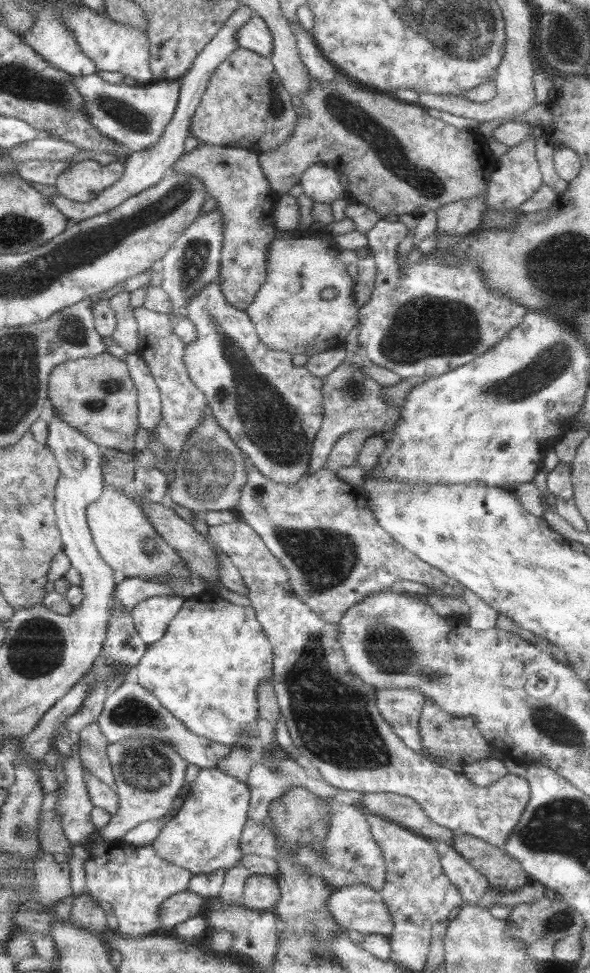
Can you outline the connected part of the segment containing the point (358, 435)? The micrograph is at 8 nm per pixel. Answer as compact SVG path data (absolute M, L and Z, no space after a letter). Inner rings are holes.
M356 429L343 434L335 443L332 452L325 460L325 466L332 472L338 471L342 466L357 464L358 454L364 446L367 438L370 438L371 430Z

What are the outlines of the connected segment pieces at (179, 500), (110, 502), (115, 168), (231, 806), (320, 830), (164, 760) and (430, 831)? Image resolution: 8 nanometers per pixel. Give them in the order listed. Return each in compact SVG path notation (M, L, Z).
M207 410L201 423L191 432L182 447L163 505L171 507L173 502L189 508L196 515L210 509L234 509L247 481L246 461L248 458L242 449L229 437L226 429L217 423L211 411Z
M106 486L103 493L86 509L87 523L94 544L118 577L148 579L148 577L190 577L186 563L178 553L155 531L145 510L128 494Z
M92 159L84 160L58 175L55 186L60 195L70 200L91 201L105 188L121 179L124 166L122 161L102 166Z
M217 766L200 768L184 803L150 846L164 860L186 868L194 875L232 868L243 856L239 840L247 821L250 797L246 783Z
M298 785L272 801L267 816L272 820L273 831L277 834L279 844L287 844L290 849L296 849L299 844L307 844L310 849L322 851L329 829L327 814L329 812L325 800L311 793L306 787Z
M131 736L107 746L114 771L115 791L119 798L117 813L111 815L110 824L97 832L113 841L127 840L131 830L147 820L158 820L168 813L172 802L183 790L187 762L175 751L169 740L151 736Z
M381 792L381 793L364 793L363 802L358 804L365 813L376 814L382 816L396 824L402 825L404 828L428 838L431 841L446 841L448 845L451 844L451 840L454 838L456 832L449 828L444 828L439 824L436 824L423 810L420 805L408 796L402 796L399 794Z

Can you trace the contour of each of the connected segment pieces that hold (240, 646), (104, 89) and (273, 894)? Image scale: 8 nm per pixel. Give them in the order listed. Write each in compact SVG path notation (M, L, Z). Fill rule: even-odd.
M203 591L200 594L194 594L184 600L184 606L180 608L177 616L170 622L168 628L165 630L164 636L157 642L147 646L144 652L144 657L138 661L136 667L136 674L138 675L138 682L156 696L161 702L163 708L166 708L176 720L184 723L190 732L196 733L198 736L213 740L214 742L228 745L230 748L238 747L244 749L246 752L247 746L243 744L243 740L248 737L258 737L258 701L257 701L257 688L262 681L267 681L273 675L273 653L266 636L264 636L263 628L256 619L256 614L252 606L237 606L230 604L228 600L224 600L218 594L212 591Z
M96 74L71 75L71 79L80 91L82 99L86 101L86 113L90 117L90 123L102 135L119 142L130 152L142 152L162 140L162 134L173 118L180 96L179 79L134 86L124 83L110 84Z
M253 874L246 879L242 904L249 909L266 911L276 906L280 895L279 884L274 878Z

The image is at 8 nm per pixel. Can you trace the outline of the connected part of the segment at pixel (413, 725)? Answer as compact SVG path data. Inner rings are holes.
M384 689L375 691L376 708L383 720L393 728L402 742L422 755L425 750L419 735L419 721L425 696L412 689Z

